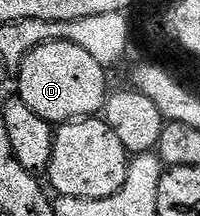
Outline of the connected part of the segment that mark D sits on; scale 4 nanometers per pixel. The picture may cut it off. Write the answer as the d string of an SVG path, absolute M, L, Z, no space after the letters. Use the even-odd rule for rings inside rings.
M50 42L41 44L25 56L25 60L19 65L17 77L19 77L19 90L17 96L41 120L52 124L70 122L76 118L90 118L98 115L106 106L109 97L107 90L108 71L85 48L77 48L77 44L68 42Z

